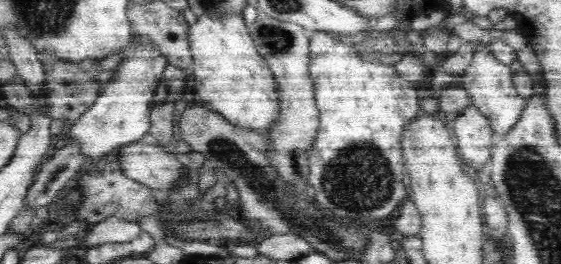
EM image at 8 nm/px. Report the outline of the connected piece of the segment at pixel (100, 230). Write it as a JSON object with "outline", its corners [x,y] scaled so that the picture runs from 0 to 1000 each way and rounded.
{"outline":[[[193,814],[182,837],[164,848],[155,894],[146,905],[144,928],[159,936],[175,920],[232,913],[250,883],[250,867],[242,837],[228,837],[209,814]]]}

